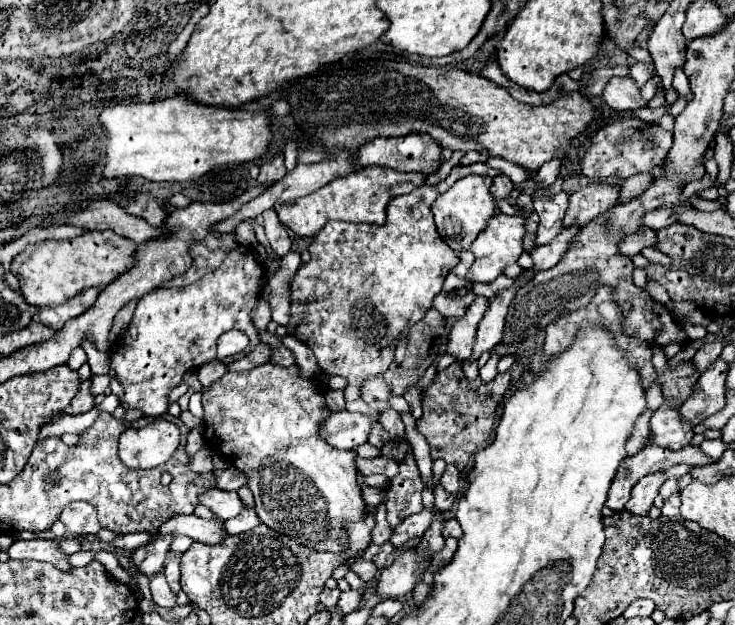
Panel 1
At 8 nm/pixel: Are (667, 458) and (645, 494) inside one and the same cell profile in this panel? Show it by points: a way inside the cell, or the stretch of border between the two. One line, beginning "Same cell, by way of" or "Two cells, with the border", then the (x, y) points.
Two cells, with the border (625, 508), (632, 489), (638, 481), (656, 471), (665, 471)

